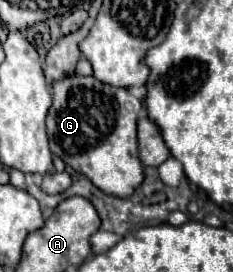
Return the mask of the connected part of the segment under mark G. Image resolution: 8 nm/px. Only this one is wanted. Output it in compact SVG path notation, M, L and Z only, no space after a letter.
M70 75L68 79L54 83L52 87L52 109L46 119L50 149L58 157L62 157L66 165L92 179L96 187L108 191L108 195L132 195L136 183L140 183L140 175L144 175L142 163L138 159L138 143L136 143L136 115L140 109L142 109L142 101L130 95L128 89L104 85L96 77Z

